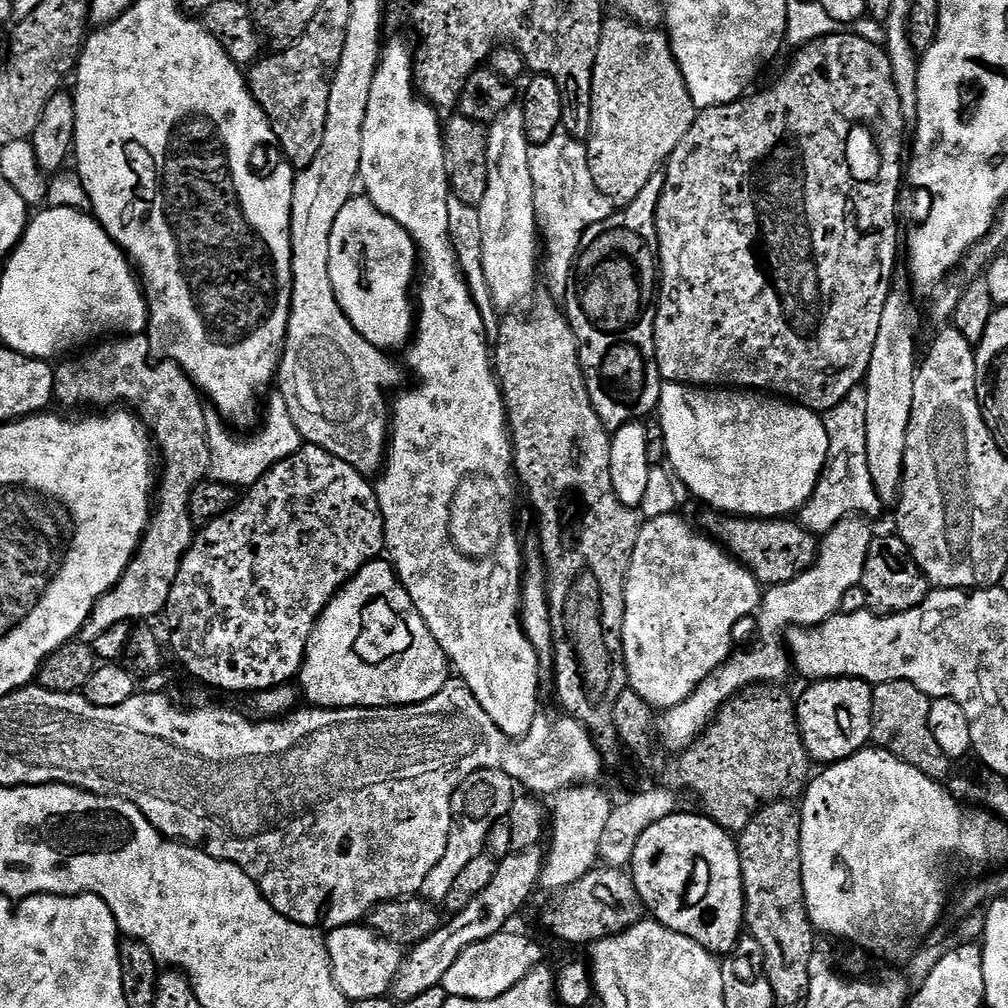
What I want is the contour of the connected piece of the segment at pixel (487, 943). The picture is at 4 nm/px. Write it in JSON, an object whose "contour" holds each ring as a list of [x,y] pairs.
{"contour":[[[505,930],[490,938],[476,942],[458,956],[454,965],[450,966],[441,987],[449,997],[456,1000],[490,1001],[501,997],[506,991],[542,963],[543,950],[528,937],[516,934],[513,930]]]}

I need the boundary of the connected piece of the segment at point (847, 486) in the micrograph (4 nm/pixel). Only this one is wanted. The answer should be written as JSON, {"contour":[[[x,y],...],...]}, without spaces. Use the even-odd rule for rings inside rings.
{"contour":[[[855,388],[846,398],[823,415],[828,440],[827,462],[811,500],[798,513],[798,522],[808,532],[823,536],[847,517],[862,515],[875,520],[884,505],[874,489],[866,445],[867,397],[864,388]]]}

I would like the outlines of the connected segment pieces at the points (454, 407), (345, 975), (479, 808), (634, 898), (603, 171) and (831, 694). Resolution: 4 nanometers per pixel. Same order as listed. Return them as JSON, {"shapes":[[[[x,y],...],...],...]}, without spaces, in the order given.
{"shapes":[[[[392,44],[383,49],[380,65],[376,67],[376,73],[374,74],[374,86],[370,86],[370,102],[366,106],[366,118],[362,122],[362,162],[360,163],[360,179],[359,183],[362,188],[365,188],[367,199],[372,201],[372,204],[378,206],[380,210],[390,218],[394,218],[394,222],[398,222],[398,226],[402,226],[402,230],[406,230],[406,234],[410,234],[410,238],[416,243],[418,249],[419,259],[422,261],[422,272],[424,276],[419,281],[418,288],[421,288],[420,300],[418,296],[418,315],[414,320],[414,335],[407,345],[406,353],[408,352],[408,368],[412,372],[416,372],[416,376],[420,379],[420,385],[417,388],[412,388],[409,392],[404,392],[401,394],[397,400],[393,399],[390,404],[390,435],[388,437],[388,446],[386,449],[386,463],[379,473],[378,479],[380,481],[375,481],[374,487],[376,490],[376,501],[380,504],[380,513],[384,516],[384,542],[387,551],[390,553],[392,551],[392,556],[390,555],[390,563],[396,570],[396,577],[400,579],[400,585],[403,586],[406,591],[410,594],[410,598],[414,602],[414,606],[418,610],[418,614],[422,614],[422,618],[426,622],[426,626],[430,630],[430,634],[434,634],[434,638],[438,642],[438,646],[442,651],[444,651],[445,656],[448,657],[449,665],[454,669],[455,675],[459,679],[463,680],[464,685],[472,691],[474,698],[478,698],[478,702],[482,706],[482,710],[486,710],[486,714],[490,714],[490,719],[494,721],[494,726],[498,726],[498,730],[502,730],[502,733],[513,737],[521,738],[526,736],[528,731],[530,731],[533,722],[538,713],[541,711],[540,708],[540,663],[542,663],[542,658],[537,652],[536,648],[533,647],[530,642],[530,638],[526,633],[524,633],[524,626],[522,623],[522,609],[520,606],[520,589],[521,588],[488,588],[488,578],[490,578],[490,566],[484,564],[488,562],[496,552],[498,552],[498,546],[502,546],[500,542],[504,540],[504,528],[508,526],[508,515],[514,511],[514,505],[512,503],[516,500],[516,488],[517,485],[514,483],[514,449],[512,447],[512,437],[510,435],[510,429],[508,426],[508,411],[504,408],[504,395],[500,393],[500,386],[496,378],[494,371],[494,356],[490,351],[490,340],[486,335],[484,330],[484,323],[482,322],[482,314],[478,314],[478,306],[474,306],[474,298],[470,294],[468,289],[468,283],[464,280],[463,274],[460,272],[460,263],[456,257],[456,251],[452,245],[452,240],[450,238],[450,206],[448,205],[448,197],[450,195],[450,189],[448,186],[448,175],[446,174],[446,158],[444,157],[444,133],[442,131],[442,116],[440,120],[441,113],[437,109],[433,108],[427,100],[423,99],[417,89],[416,82],[414,79],[414,52],[410,47],[407,48],[404,44]]],[[[359,923],[331,929],[327,933],[326,943],[334,982],[347,1000],[378,1000],[391,993],[392,983],[405,957],[402,948],[394,941],[387,940],[375,929]]],[[[480,768],[458,786],[452,795],[452,820],[450,838],[446,842],[446,854],[442,854],[442,862],[426,874],[426,882],[422,889],[423,899],[431,902],[442,902],[446,894],[450,894],[450,885],[458,879],[458,873],[474,858],[485,855],[488,835],[492,832],[496,820],[503,821],[508,815],[513,800],[518,795],[518,784],[503,773],[501,769]]],[[[597,866],[569,888],[551,893],[552,901],[544,908],[544,924],[568,944],[592,946],[598,940],[626,931],[645,919],[646,909],[631,875],[622,868]]],[[[605,19],[598,42],[592,75],[592,132],[588,135],[586,147],[590,172],[598,190],[612,205],[623,206],[634,202],[646,182],[667,165],[678,142],[682,142],[690,126],[694,126],[698,109],[690,98],[690,90],[686,90],[682,70],[674,58],[667,35],[654,28],[638,26],[631,20],[615,19]]],[[[840,677],[815,681],[797,699],[796,720],[811,761],[836,764],[866,748],[873,734],[873,687],[866,680]]]]}

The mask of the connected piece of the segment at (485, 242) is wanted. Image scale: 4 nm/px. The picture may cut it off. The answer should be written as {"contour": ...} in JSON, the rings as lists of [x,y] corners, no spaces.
{"contour":[[[523,107],[508,108],[488,128],[488,181],[486,198],[478,205],[482,218],[482,266],[486,266],[486,286],[490,286],[497,310],[512,310],[536,288],[538,276],[538,221],[534,204],[534,182],[531,181],[530,145],[526,134]]]}

